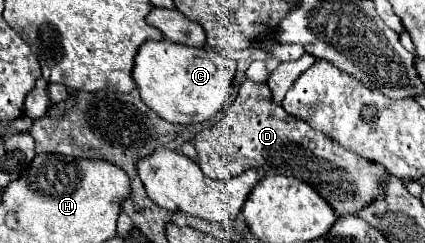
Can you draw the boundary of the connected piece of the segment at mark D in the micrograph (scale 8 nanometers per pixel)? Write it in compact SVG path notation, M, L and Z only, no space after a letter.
M244 81L238 97L228 105L224 117L218 123L202 129L194 145L198 149L198 165L212 179L230 179L242 175L246 169L264 169L266 173L284 173L312 183L322 197L334 207L336 215L354 215L364 203L382 195L378 177L386 169L378 163L360 159L342 145L326 139L320 131L314 131L306 121L294 119L280 105L270 99L266 83Z

